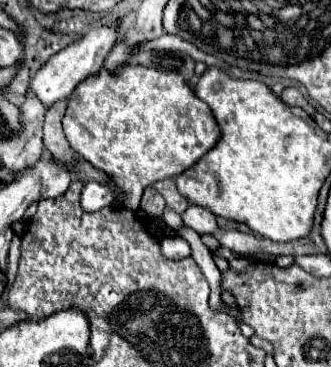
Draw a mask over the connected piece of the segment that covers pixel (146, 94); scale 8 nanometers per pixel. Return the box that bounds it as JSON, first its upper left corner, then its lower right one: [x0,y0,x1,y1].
[63,65,219,211]

